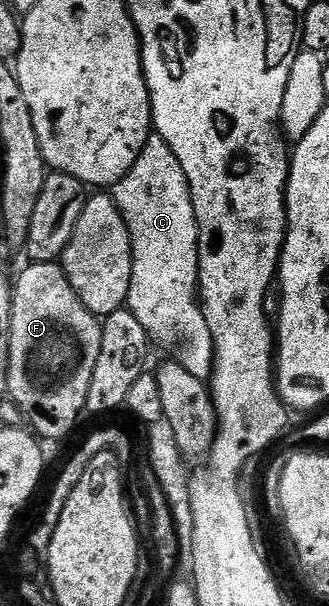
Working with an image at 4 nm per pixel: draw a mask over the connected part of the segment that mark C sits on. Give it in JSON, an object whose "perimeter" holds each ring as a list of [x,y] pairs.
{"perimeter":[[[149,136],[139,159],[135,159],[135,167],[112,186],[111,196],[127,223],[133,248],[127,307],[143,323],[150,342],[166,349],[172,360],[182,362],[183,352],[195,352],[197,341],[206,338],[207,330],[197,283],[199,227],[187,175],[183,175],[175,151],[162,137]]]}

